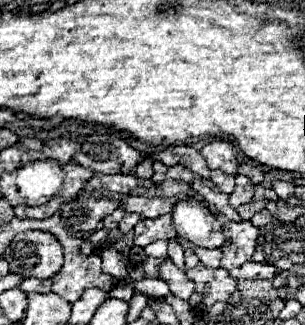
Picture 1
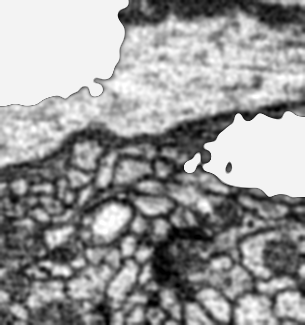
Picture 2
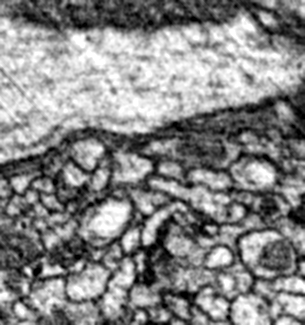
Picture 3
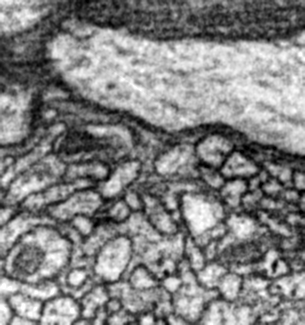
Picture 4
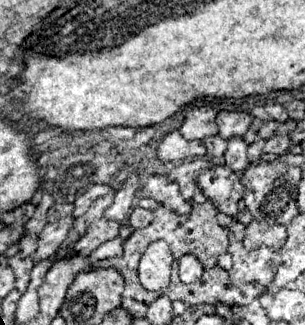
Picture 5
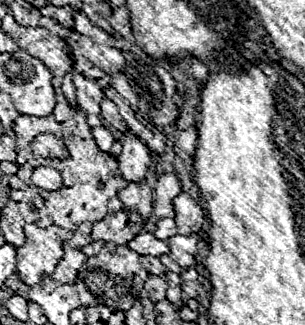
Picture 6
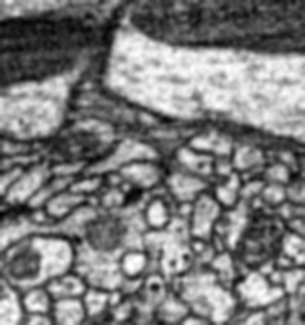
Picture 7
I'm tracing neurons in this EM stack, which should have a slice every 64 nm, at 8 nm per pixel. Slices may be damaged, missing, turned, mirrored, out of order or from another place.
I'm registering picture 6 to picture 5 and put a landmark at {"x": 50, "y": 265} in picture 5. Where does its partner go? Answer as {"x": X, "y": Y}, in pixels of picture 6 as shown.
{"x": 66, "y": 46}

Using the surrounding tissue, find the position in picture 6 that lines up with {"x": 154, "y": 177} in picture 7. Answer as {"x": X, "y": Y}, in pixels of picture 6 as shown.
{"x": 139, "y": 168}

